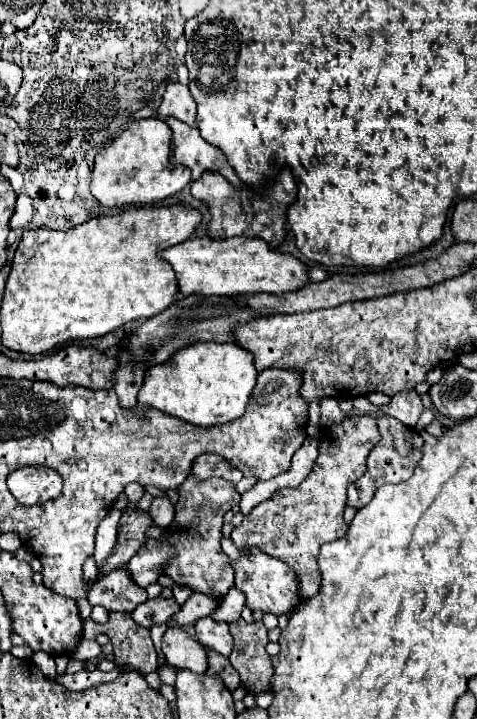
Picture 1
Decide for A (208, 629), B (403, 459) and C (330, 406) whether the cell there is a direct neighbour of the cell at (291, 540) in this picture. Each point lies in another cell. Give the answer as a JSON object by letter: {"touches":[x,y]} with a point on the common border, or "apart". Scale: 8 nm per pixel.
{"A":"apart","B":{"touches":[366,461]},"C":{"touches":[335,423]}}

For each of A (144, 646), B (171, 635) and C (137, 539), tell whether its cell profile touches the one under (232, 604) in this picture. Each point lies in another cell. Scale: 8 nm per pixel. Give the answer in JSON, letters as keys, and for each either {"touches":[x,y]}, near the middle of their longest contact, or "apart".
{"A":"apart","B":"apart","C":"apart"}

